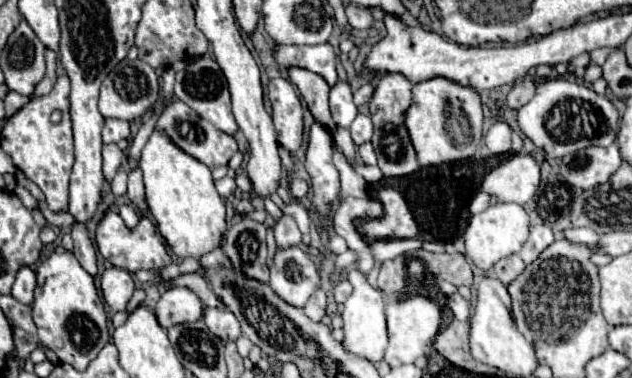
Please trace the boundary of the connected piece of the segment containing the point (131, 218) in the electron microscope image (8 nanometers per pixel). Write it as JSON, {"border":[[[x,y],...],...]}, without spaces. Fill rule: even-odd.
{"border":[[[124,204],[119,208],[119,215],[128,227],[136,227],[140,219],[138,211],[132,205],[128,204]]]}

